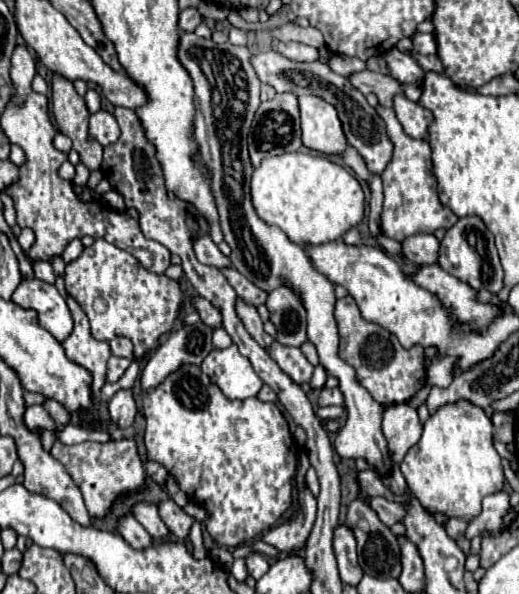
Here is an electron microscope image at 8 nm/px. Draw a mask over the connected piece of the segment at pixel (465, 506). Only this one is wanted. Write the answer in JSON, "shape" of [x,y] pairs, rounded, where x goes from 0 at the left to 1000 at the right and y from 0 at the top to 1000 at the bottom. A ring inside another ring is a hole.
{"shape":[[[881,673],[827,700],[811,741],[773,778],[788,828],[800,832],[827,865],[854,865],[861,872],[854,889],[873,909],[896,902],[908,875],[927,865],[927,842],[969,825],[965,768],[950,754],[946,734],[950,714],[942,700],[908,677]]]}

